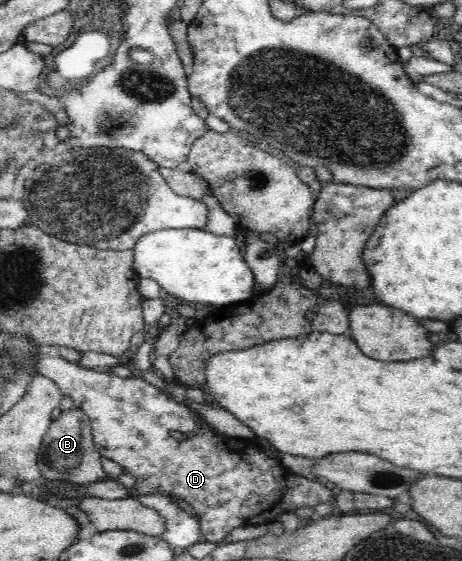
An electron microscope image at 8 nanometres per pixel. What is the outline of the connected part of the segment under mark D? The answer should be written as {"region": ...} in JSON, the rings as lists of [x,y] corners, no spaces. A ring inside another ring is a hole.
{"region":[[[38,350],[33,355],[35,355],[35,364],[33,364],[33,367],[35,367],[35,374],[43,375],[53,380],[55,384],[58,384],[62,394],[65,396],[71,396],[76,408],[82,410],[91,419],[95,447],[97,447],[97,451],[99,451],[101,456],[115,460],[117,464],[121,464],[121,466],[125,468],[126,472],[131,472],[131,474],[137,478],[136,486],[133,487],[134,494],[147,494],[147,492],[151,492],[153,488],[160,488],[160,490],[162,490],[162,492],[167,496],[170,496],[171,499],[177,498],[177,496],[183,498],[187,504],[192,506],[195,514],[200,520],[200,532],[202,533],[203,540],[219,542],[219,540],[223,540],[223,538],[225,538],[233,528],[250,524],[260,525],[262,523],[273,522],[273,520],[278,520],[284,512],[294,512],[294,510],[299,508],[299,506],[312,507],[315,506],[315,504],[321,504],[321,502],[329,502],[331,496],[333,496],[331,490],[327,489],[325,485],[323,485],[323,482],[320,482],[319,480],[309,480],[302,475],[297,475],[291,470],[286,469],[281,464],[281,461],[277,459],[277,456],[273,455],[269,450],[263,450],[250,439],[227,437],[215,433],[215,431],[197,431],[195,418],[191,415],[191,412],[187,407],[185,407],[185,405],[181,405],[181,403],[169,399],[165,394],[163,394],[163,392],[160,392],[156,387],[153,387],[153,385],[149,384],[149,382],[143,380],[139,376],[135,375],[130,378],[123,378],[115,376],[111,372],[105,373],[104,370],[85,369],[77,363],[63,359],[63,357],[43,355],[39,353]],[[181,432],[186,432],[190,437],[184,441],[179,440],[176,434]]]}

